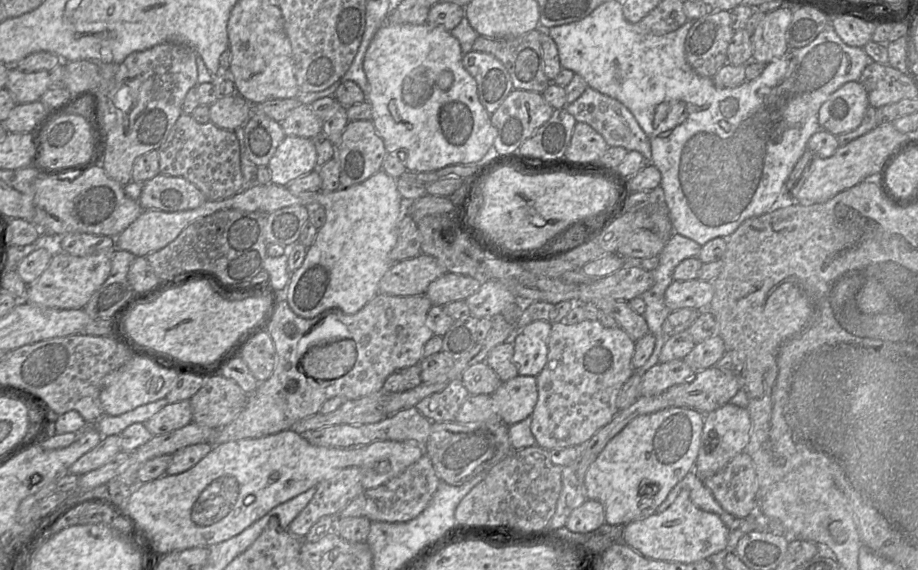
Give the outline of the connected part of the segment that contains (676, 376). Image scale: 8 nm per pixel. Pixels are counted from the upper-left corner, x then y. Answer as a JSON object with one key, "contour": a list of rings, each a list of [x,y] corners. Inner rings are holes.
{"contour":[[[683,359],[657,363],[642,376],[640,395],[659,395],[675,385],[689,381],[695,373]]]}

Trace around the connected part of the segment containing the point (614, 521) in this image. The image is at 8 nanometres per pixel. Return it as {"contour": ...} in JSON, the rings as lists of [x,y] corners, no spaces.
{"contour":[[[669,407],[659,410],[654,413],[640,415],[629,422],[623,430],[618,433],[614,438],[612,438],[602,452],[597,456],[597,458],[589,466],[585,476],[584,476],[584,486],[586,489],[587,499],[593,499],[599,501],[605,511],[605,520],[609,525],[626,525],[632,521],[644,519],[654,513],[656,513],[657,507],[666,499],[667,495],[671,489],[680,482],[684,476],[694,470],[699,448],[701,435],[704,425],[704,414],[701,412],[691,409],[691,408],[680,408],[680,407]]]}

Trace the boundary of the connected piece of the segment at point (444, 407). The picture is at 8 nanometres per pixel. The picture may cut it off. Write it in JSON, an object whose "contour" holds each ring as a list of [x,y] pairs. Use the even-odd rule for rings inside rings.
{"contour":[[[460,379],[453,380],[441,392],[422,399],[415,408],[431,422],[453,422],[469,395]]]}

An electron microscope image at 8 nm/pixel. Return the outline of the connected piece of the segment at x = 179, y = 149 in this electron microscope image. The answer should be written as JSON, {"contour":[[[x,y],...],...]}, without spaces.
{"contour":[[[182,113],[157,151],[160,174],[185,178],[209,201],[229,198],[244,187],[240,147],[234,131],[221,129],[210,121],[201,124],[191,114]]]}

